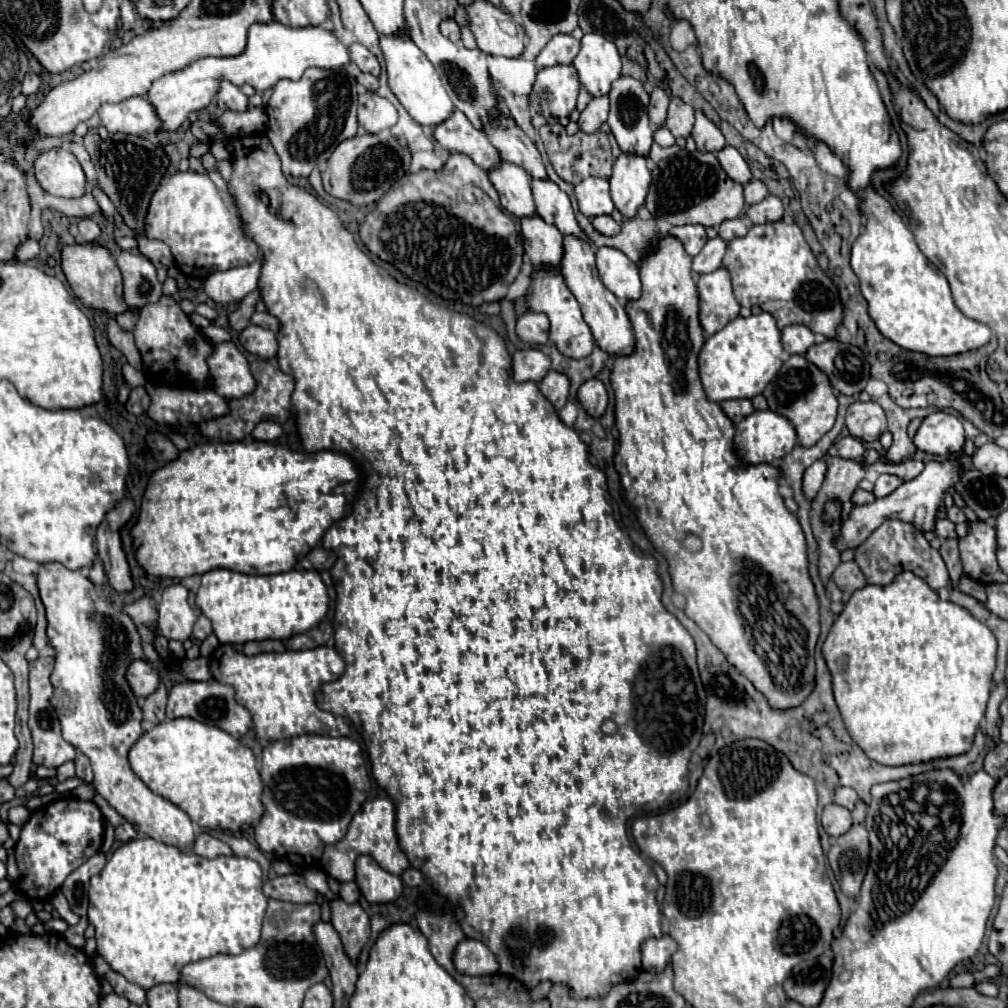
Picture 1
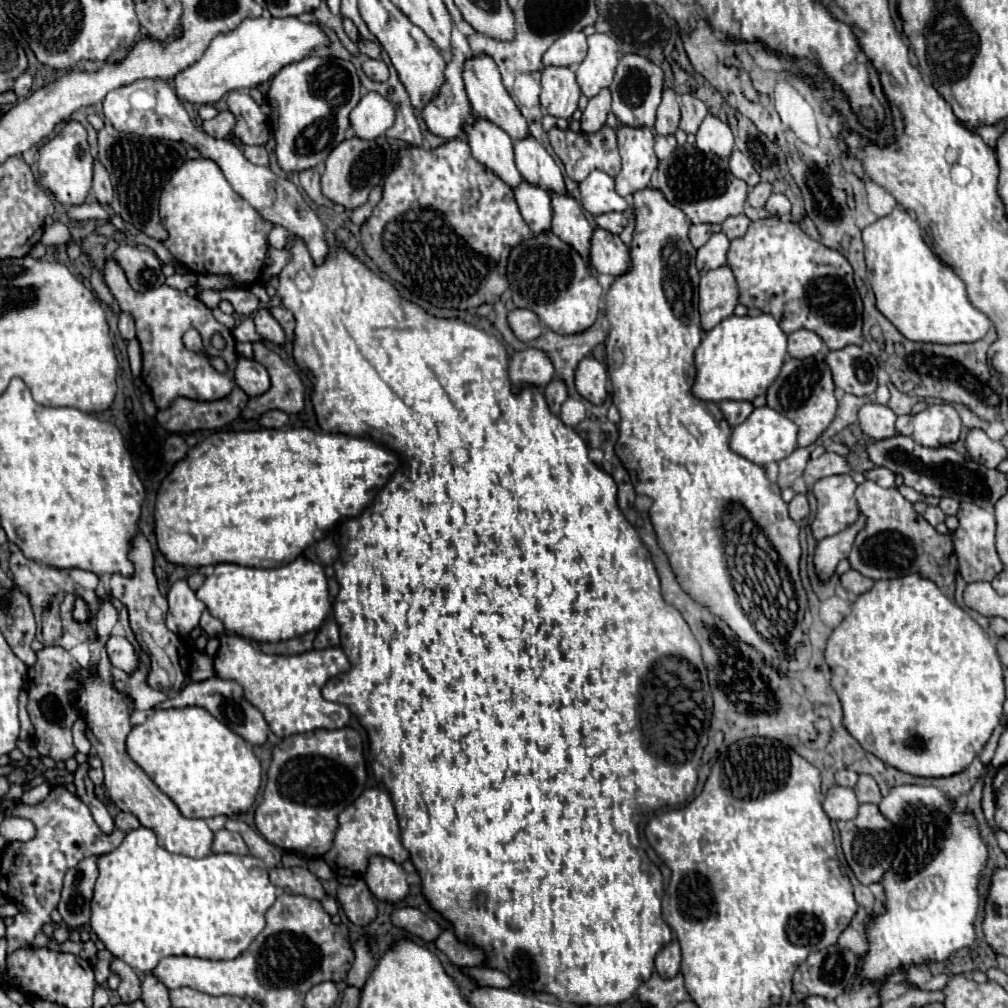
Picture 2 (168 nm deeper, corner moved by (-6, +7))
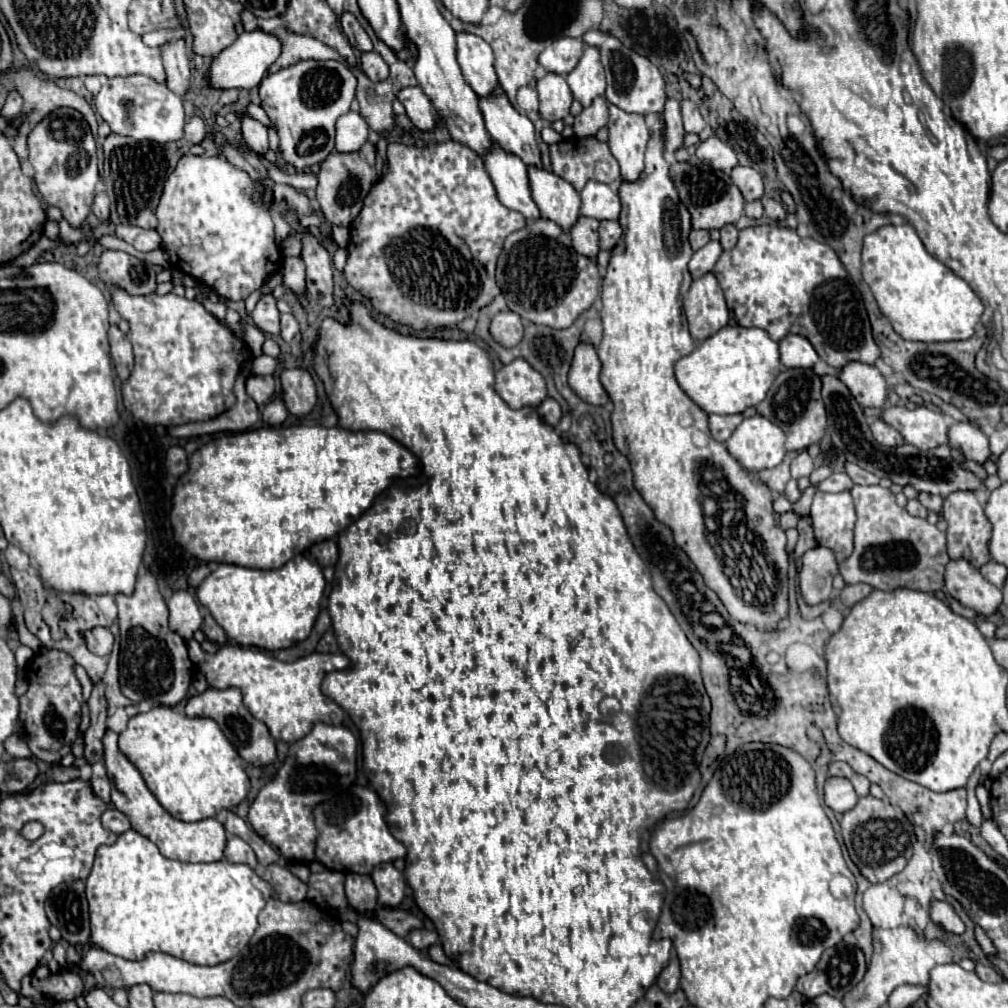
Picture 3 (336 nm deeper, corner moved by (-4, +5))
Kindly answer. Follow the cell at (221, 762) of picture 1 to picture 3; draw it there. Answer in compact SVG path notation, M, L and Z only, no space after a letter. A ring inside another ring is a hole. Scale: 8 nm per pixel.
M151 708L129 718L127 728L119 734L119 750L141 772L145 784L159 800L159 804L177 820L197 822L213 818L221 810L233 810L249 792L249 778L241 768L241 758L223 736L221 728L211 718L189 718L173 708Z

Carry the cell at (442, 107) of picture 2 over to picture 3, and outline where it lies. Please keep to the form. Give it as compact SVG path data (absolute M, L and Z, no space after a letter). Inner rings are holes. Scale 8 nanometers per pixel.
M415 86L415 88L401 88L397 98L405 106L405 114L409 116L409 120L419 130L423 130L423 132L435 130L437 120L435 120L433 104L429 102L429 98L423 94L423 90L419 86Z

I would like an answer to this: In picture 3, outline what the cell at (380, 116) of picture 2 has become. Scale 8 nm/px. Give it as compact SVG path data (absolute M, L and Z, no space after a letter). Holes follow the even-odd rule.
M347 112L337 120L337 136L335 150L353 152L359 150L367 142L369 126L359 112Z

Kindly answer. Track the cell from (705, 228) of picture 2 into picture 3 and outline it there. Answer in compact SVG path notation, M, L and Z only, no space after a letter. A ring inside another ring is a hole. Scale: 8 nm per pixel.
M691 230L689 242L691 242L693 250L699 250L699 248L703 248L709 242L709 232L707 230Z

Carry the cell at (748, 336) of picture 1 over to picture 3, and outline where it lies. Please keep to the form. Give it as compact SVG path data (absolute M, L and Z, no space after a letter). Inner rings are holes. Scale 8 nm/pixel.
M725 326L715 336L707 338L697 346L691 354L681 358L675 366L675 378L685 394L707 414L741 414L749 406L757 406L767 390L771 388L773 380L779 374L779 346L773 342L765 330L761 328L741 328L741 326Z

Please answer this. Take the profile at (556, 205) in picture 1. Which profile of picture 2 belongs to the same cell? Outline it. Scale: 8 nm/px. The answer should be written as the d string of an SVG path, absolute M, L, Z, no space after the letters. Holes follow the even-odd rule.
M533 136L521 142L513 142L513 148L517 168L529 184L547 188L547 192L563 192L563 196L569 194L559 166Z

